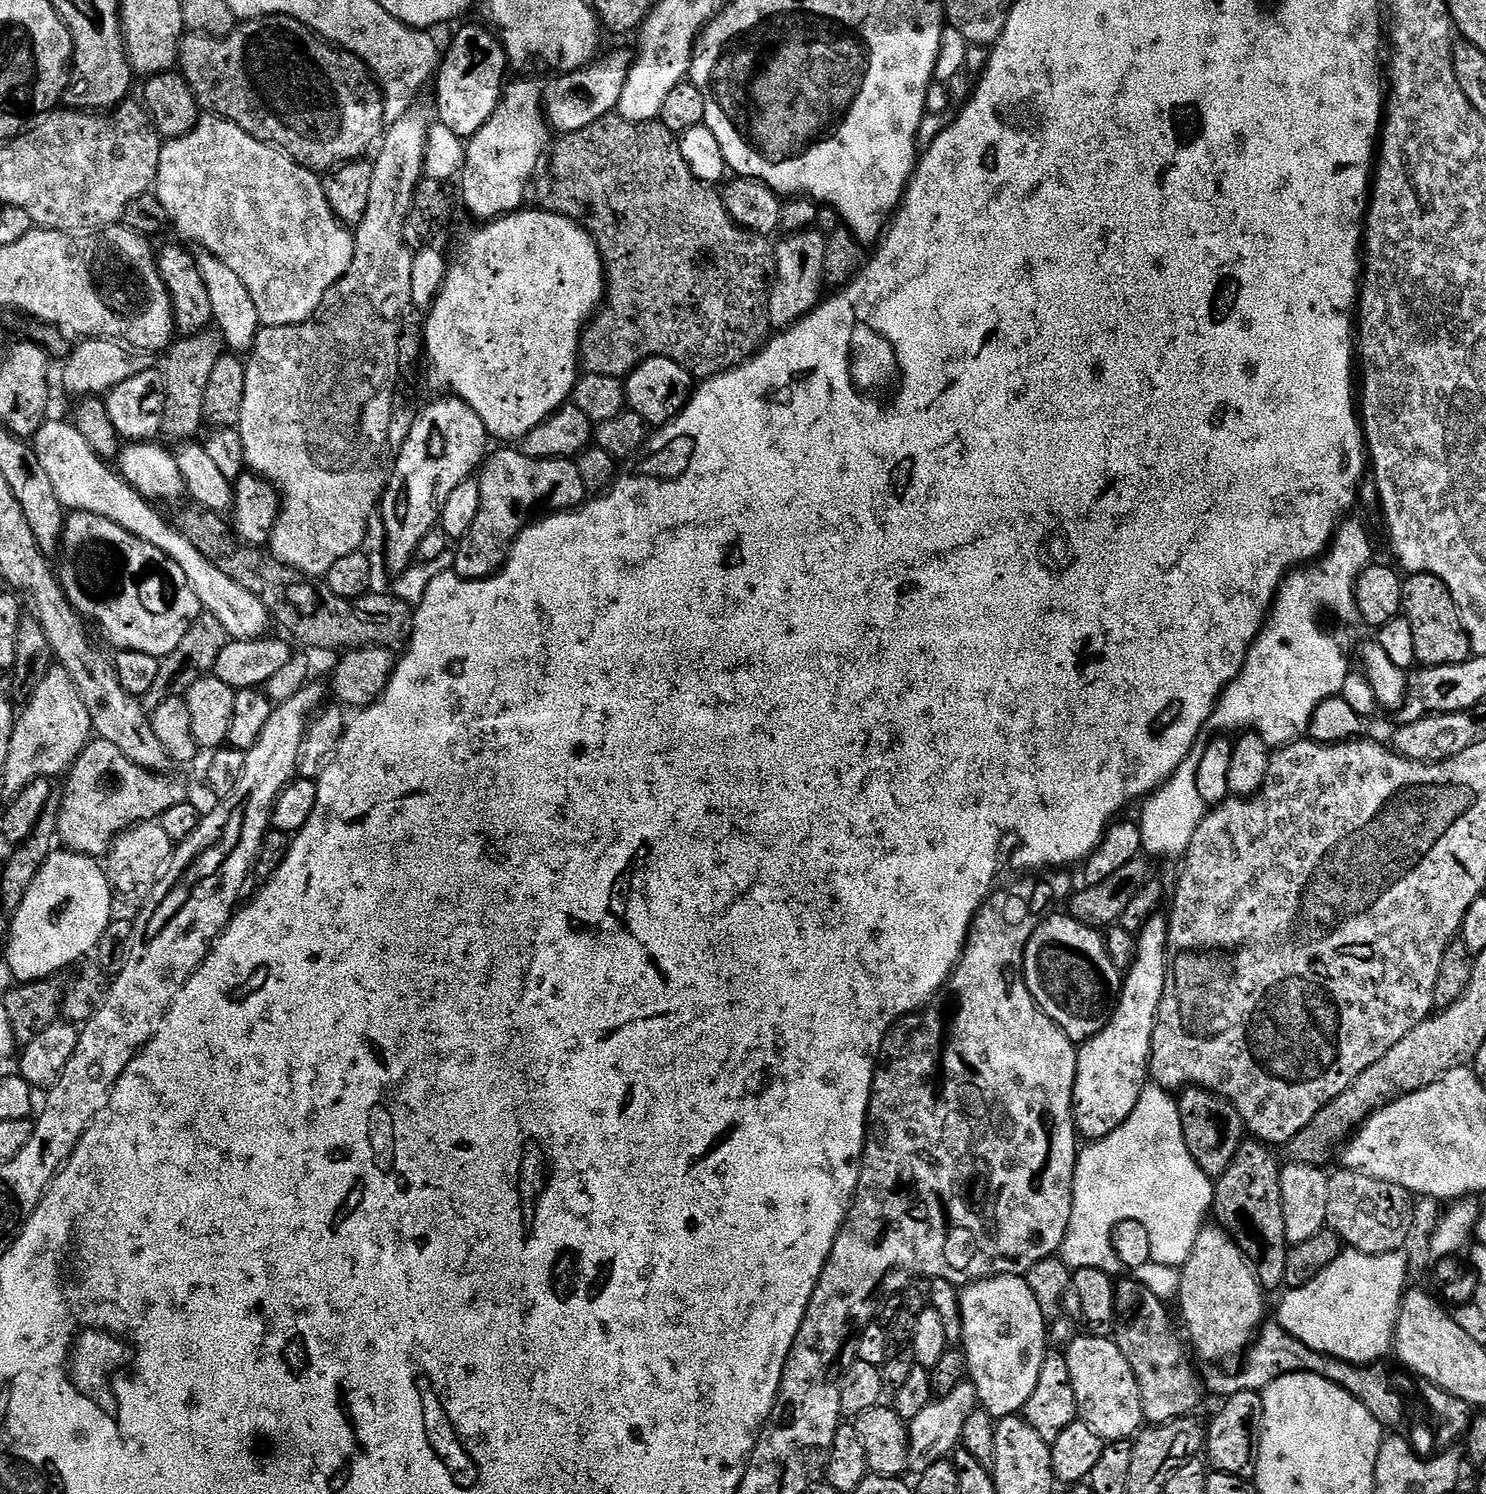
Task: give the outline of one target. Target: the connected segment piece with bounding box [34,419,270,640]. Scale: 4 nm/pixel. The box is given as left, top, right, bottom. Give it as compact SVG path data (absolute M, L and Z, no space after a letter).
M49 419L41 423L36 430L34 447L38 456L38 462L42 462L51 485L54 486L54 494L58 496L58 502L65 509L74 512L89 512L98 514L102 518L110 518L122 530L142 538L142 542L150 542L162 554L166 554L178 566L182 568L182 574L186 574L186 582L194 586L194 594L198 594L201 609L218 618L225 628L225 634L233 640L259 640L261 636L269 635L270 613L262 601L246 586L238 586L218 566L214 566L200 550L181 534L171 519L168 520L158 512L149 501L145 500L132 485L124 481L124 477L112 472L107 463L98 453L90 448L82 434L72 422L63 424L60 420Z

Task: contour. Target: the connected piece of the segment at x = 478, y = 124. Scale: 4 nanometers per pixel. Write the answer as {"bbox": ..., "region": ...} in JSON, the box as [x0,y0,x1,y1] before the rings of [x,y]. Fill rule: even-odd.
{"bbox":[434,24,506,138],"region":[[[472,24],[462,29],[453,38],[448,53],[445,56],[443,53],[434,76],[436,112],[444,123],[441,125],[461,138],[473,136],[492,117],[506,84],[504,48],[499,39],[487,27],[484,28]]]}

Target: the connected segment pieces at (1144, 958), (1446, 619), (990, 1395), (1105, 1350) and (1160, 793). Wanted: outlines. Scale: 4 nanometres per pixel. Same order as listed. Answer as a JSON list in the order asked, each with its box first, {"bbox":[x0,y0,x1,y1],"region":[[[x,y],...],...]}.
[{"bbox":[1072,915,1167,1141],"region":[[[1149,915],[1135,937],[1132,963],[1126,969],[1110,1019],[1102,1031],[1079,1045],[1072,1087],[1072,1118],[1077,1133],[1083,1139],[1085,1136],[1085,1141],[1100,1140],[1113,1132],[1130,1116],[1140,1091],[1146,1086],[1150,1076],[1152,1031],[1160,999],[1164,997],[1167,950],[1167,919],[1163,915]]]},{"bbox":[1400,572,1469,668],"region":[[[1413,572],[1407,579],[1402,584],[1400,604],[1404,608],[1402,618],[1408,623],[1410,634],[1414,636],[1416,664],[1433,668],[1469,659],[1468,635],[1460,624],[1456,604],[1452,601],[1448,587],[1428,572]]]},{"bbox":[960,1275,1050,1418],"region":[[[1023,1275],[986,1276],[962,1288],[960,1313],[966,1372],[976,1387],[979,1407],[994,1418],[1023,1413],[1030,1394],[1034,1394],[1042,1362],[1050,1348],[1048,1332],[1044,1329],[1045,1317],[1020,1316],[1024,1296],[1026,1300],[1025,1284]]]},{"bbox":[1065,1334,1144,1442],"region":[[[1080,1334],[1065,1349],[1070,1369],[1071,1386],[1074,1388],[1077,1413],[1083,1423],[1095,1430],[1106,1442],[1128,1440],[1143,1427],[1144,1411],[1137,1379],[1129,1362],[1122,1357],[1116,1342],[1109,1337]]]},{"bbox":[1140,773,1206,859],"region":[[[1173,773],[1168,781],[1159,786],[1154,792],[1148,794],[1141,803],[1140,830],[1141,849],[1149,857],[1162,856],[1164,858],[1181,859],[1192,843],[1194,830],[1203,820],[1206,812],[1204,803],[1200,799],[1197,788],[1189,773]]]}]

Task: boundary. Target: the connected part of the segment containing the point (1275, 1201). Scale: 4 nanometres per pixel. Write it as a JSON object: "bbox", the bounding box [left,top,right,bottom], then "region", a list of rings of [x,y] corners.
{"bbox":[1214,1138,1289,1290],"region":[[[1255,1138],[1245,1139],[1214,1184],[1215,1223],[1231,1236],[1254,1265],[1256,1278],[1264,1290],[1284,1284],[1286,1249],[1289,1247],[1280,1205],[1282,1164],[1272,1157],[1272,1152],[1269,1145]]]}

